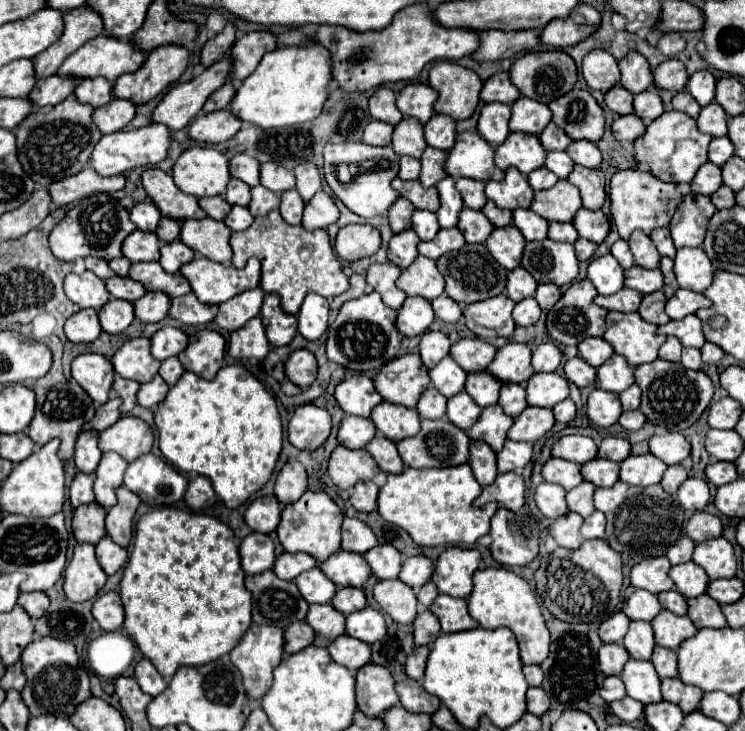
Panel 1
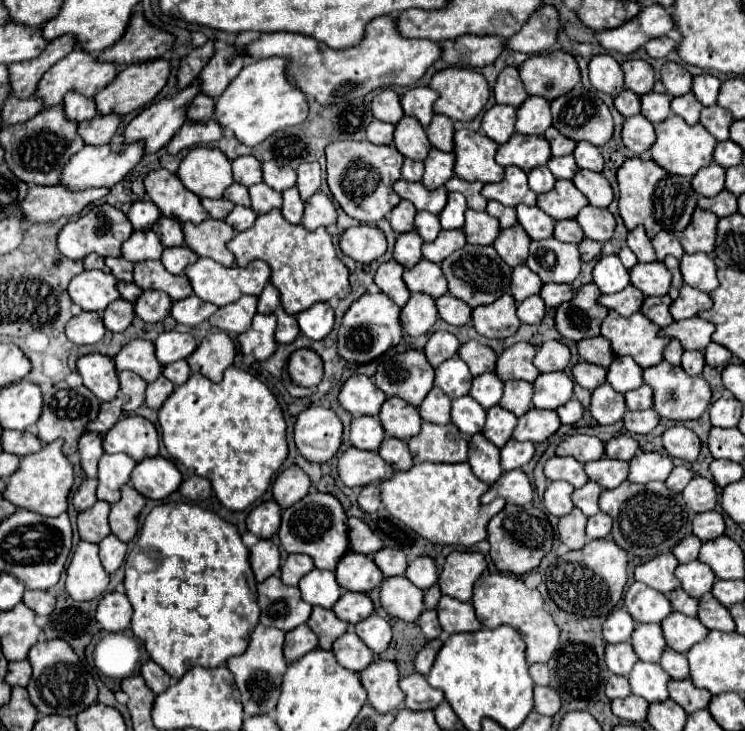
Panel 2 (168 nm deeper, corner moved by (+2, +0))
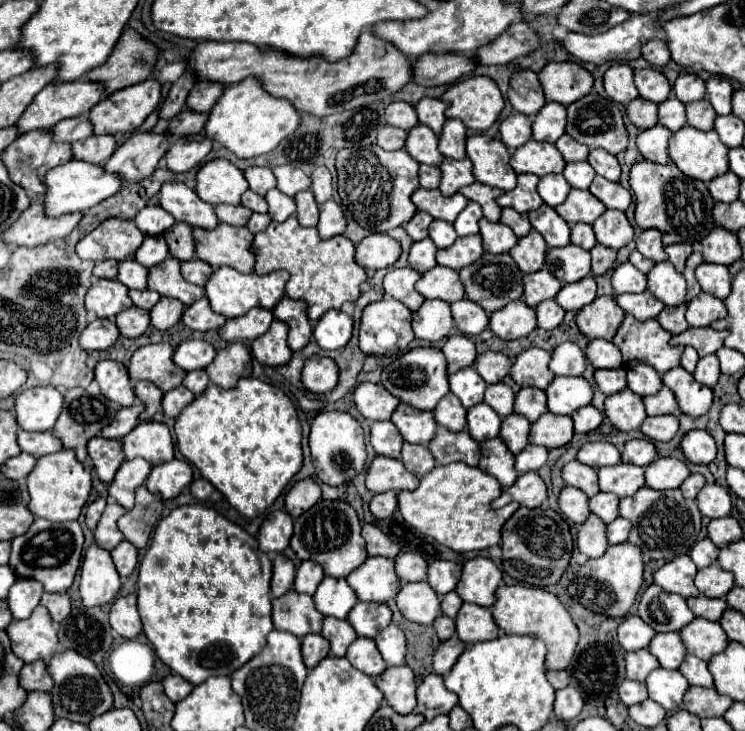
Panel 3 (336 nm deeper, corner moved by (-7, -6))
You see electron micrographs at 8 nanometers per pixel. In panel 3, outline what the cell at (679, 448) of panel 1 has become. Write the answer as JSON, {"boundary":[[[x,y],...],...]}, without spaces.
{"boundary":[[[690,430],[684,434],[680,448],[688,462],[710,464],[716,458],[716,442],[706,430]]]}

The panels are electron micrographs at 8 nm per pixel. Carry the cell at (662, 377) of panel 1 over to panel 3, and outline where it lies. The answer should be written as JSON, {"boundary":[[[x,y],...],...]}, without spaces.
{"boundary":[[[676,366],[672,370],[668,370],[662,376],[664,386],[668,386],[678,402],[678,408],[682,414],[698,418],[704,416],[714,400],[714,394],[708,386],[698,384],[690,372],[686,372],[682,366]]]}

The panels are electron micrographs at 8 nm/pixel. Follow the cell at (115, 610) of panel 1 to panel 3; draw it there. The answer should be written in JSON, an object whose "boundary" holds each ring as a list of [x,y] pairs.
{"boundary":[[[136,594],[122,596],[112,604],[110,626],[122,638],[136,638],[142,632],[140,614],[138,614],[138,608],[136,608]]]}

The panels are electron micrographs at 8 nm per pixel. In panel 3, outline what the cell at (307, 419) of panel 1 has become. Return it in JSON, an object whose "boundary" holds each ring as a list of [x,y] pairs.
{"boundary":[[[320,412],[310,430],[310,454],[316,474],[322,482],[338,486],[350,482],[356,474],[362,472],[366,462],[364,432],[360,424],[348,412]]]}

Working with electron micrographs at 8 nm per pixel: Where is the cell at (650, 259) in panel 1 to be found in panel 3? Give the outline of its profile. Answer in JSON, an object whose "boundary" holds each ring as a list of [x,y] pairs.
{"boundary":[[[644,230],[638,240],[636,240],[636,250],[640,254],[644,254],[646,258],[654,260],[654,262],[664,262],[668,256],[664,254],[664,246],[660,240],[660,232],[658,230]]]}

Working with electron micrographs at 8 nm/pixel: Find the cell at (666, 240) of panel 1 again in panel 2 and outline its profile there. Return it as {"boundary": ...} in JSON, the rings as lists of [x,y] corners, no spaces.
{"boundary":[[[659,232],[655,238],[653,238],[653,248],[657,252],[657,260],[665,260],[665,256],[675,256],[675,258],[681,258],[685,252],[679,244],[679,236],[673,234],[673,232]]]}

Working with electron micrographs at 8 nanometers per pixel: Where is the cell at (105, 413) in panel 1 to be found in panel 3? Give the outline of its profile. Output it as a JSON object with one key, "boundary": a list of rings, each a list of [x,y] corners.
{"boundary":[[[136,398],[132,406],[120,408],[116,412],[116,418],[102,430],[104,438],[116,438],[120,440],[124,434],[128,434],[138,424],[138,414],[144,410],[144,404]]]}

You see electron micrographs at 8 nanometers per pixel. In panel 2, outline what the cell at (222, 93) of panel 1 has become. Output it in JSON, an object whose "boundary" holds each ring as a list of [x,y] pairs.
{"boundary":[[[199,94],[199,96],[195,96],[195,102],[191,102],[191,108],[187,110],[187,118],[193,122],[211,120],[213,108],[215,108],[215,100],[205,96],[205,94]]]}

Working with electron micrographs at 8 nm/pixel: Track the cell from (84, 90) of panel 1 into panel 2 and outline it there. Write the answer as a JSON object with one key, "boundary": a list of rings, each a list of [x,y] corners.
{"boundary":[[[69,92],[69,94],[65,96],[63,110],[65,110],[65,116],[67,116],[71,122],[77,122],[77,124],[83,122],[83,120],[91,120],[91,118],[97,116],[93,98],[79,96],[77,92]]]}

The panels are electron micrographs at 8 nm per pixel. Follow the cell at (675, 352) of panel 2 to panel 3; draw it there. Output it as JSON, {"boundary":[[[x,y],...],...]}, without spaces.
{"boundary":[[[686,346],[684,354],[682,354],[682,360],[680,360],[680,366],[682,366],[684,370],[688,370],[688,372],[694,372],[696,362],[698,362],[698,354],[696,354],[696,350],[692,350],[692,346]]]}

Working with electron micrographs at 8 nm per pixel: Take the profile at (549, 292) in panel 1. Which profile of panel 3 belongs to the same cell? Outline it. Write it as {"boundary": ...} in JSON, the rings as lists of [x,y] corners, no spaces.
{"boundary":[[[592,276],[576,282],[576,284],[564,284],[562,290],[556,294],[556,302],[564,310],[578,312],[582,306],[590,304],[596,298],[596,282]]]}

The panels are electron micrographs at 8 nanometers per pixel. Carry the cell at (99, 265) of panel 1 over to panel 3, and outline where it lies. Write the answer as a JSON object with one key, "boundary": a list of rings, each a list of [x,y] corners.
{"boundary":[[[104,260],[104,262],[98,262],[94,266],[96,278],[116,278],[116,274],[118,274],[118,262],[116,260]]]}

